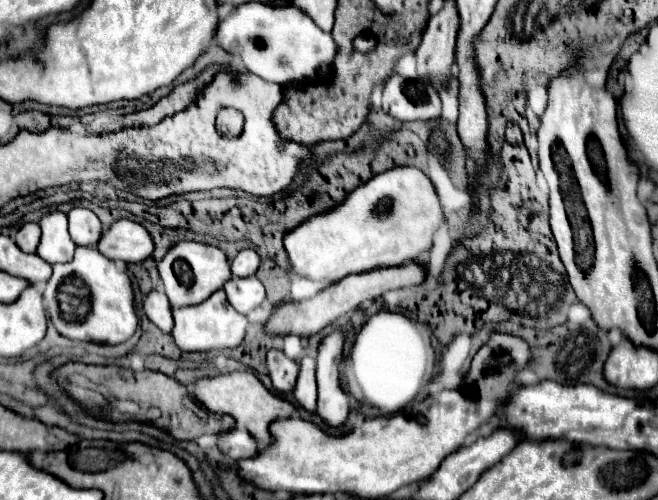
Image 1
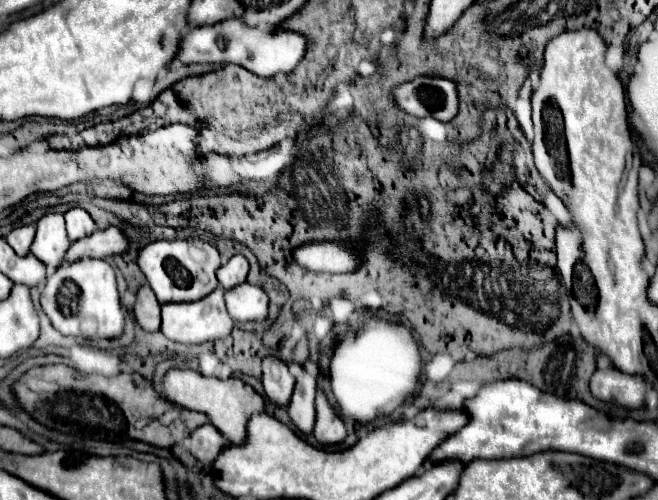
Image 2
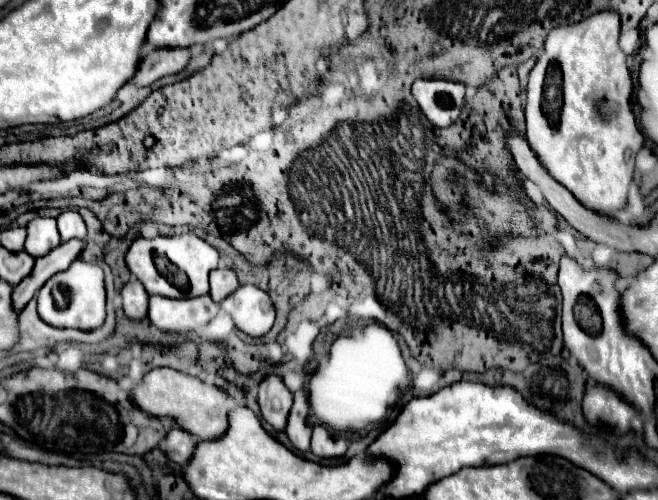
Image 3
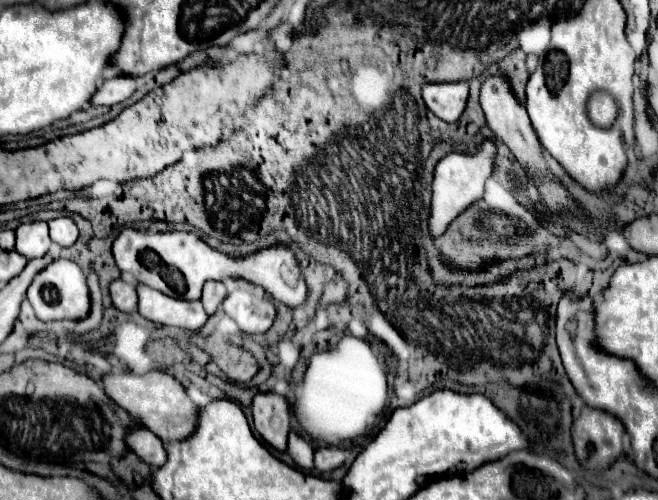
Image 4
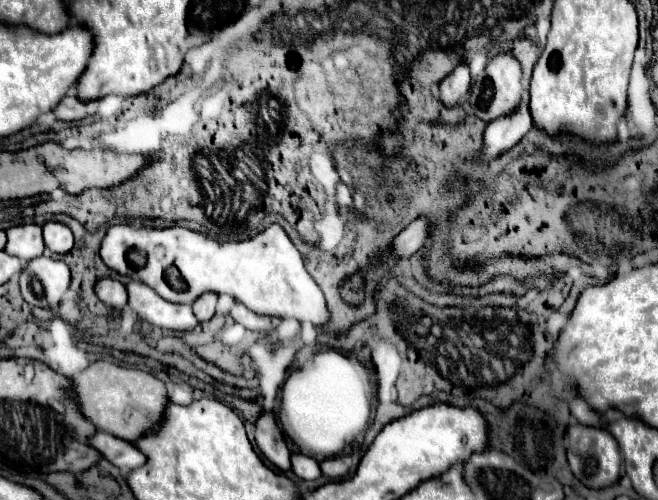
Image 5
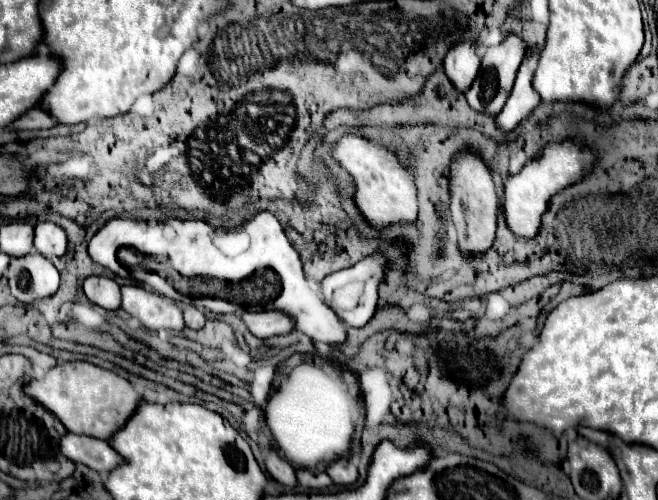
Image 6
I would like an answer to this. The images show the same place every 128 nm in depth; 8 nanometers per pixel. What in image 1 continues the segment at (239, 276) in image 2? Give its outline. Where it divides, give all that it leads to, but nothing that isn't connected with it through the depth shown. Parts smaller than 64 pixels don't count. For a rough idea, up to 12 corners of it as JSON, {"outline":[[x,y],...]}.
{"outline":[[242,250],[232,262],[234,276],[252,276],[260,266],[256,250]]}

